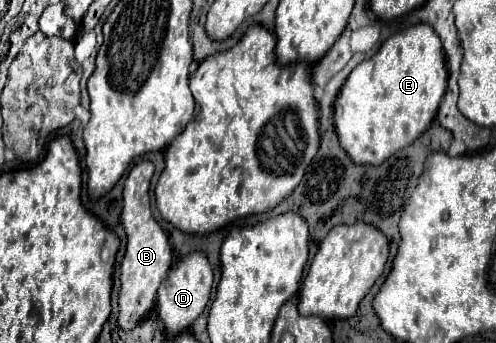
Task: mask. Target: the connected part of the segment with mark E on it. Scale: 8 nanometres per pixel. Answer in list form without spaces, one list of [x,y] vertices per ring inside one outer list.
[[[418,23],[390,35],[374,57],[352,69],[338,93],[334,127],[342,149],[354,163],[380,165],[404,145],[412,145],[436,117],[446,81],[444,51],[432,25]]]

